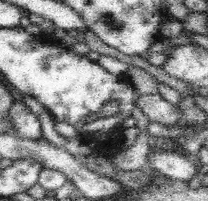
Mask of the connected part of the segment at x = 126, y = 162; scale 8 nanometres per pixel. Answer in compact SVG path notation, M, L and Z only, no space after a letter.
M136 100L131 116L137 120L135 126L138 132L135 144L129 147L129 149L121 150L117 155L110 158L113 167L121 171L139 171L145 169L150 149L148 143L149 133L147 131L147 126L150 123L149 117L136 107Z

